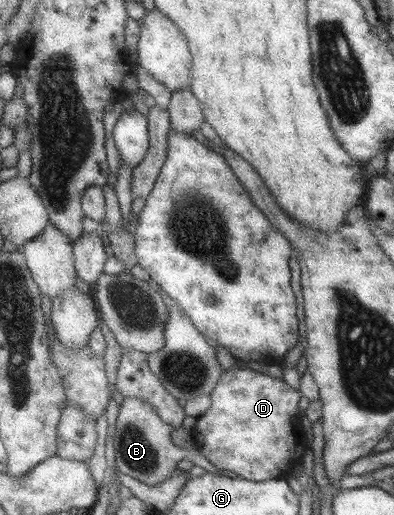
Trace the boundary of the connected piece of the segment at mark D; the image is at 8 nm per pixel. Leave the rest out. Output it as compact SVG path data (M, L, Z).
M234 366L222 370L208 395L210 407L195 417L190 431L193 445L208 462L252 482L277 479L298 470L299 450L306 443L298 414L298 390L281 378Z

